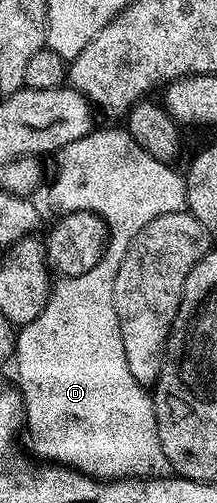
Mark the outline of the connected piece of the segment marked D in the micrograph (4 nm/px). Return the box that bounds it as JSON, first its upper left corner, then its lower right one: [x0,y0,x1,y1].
[16,129,187,480]

